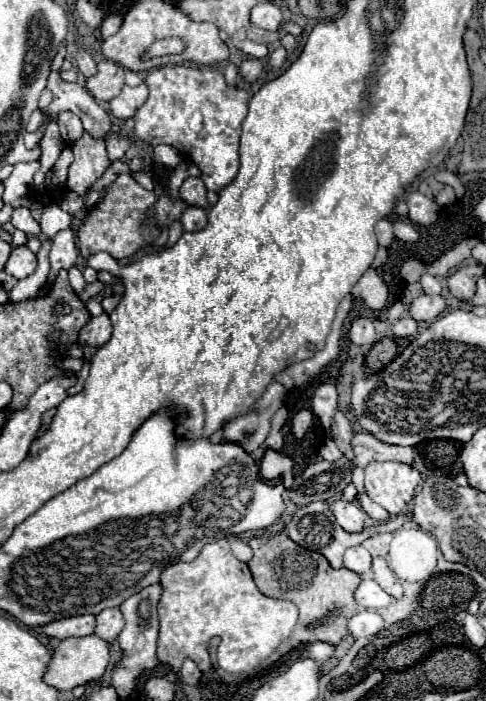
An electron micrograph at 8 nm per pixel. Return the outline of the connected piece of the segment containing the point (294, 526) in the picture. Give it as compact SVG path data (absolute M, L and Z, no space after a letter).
M311 502L311 504L307 504L307 506L301 506L301 508L293 514L293 518L291 518L289 526L287 526L287 536L289 536L293 542L297 542L299 546L323 554L323 556L329 560L329 564L331 564L333 568L341 568L341 566L343 566L343 552L345 552L347 548L359 546L359 544L361 544L363 540L367 540L369 536L379 534L379 532L389 532L389 530L393 530L391 520L385 522L385 524L377 524L377 526L365 528L361 534L349 534L349 532L341 530L341 526L337 526L337 520L333 518L333 512L329 510L329 504L327 504L327 502Z

